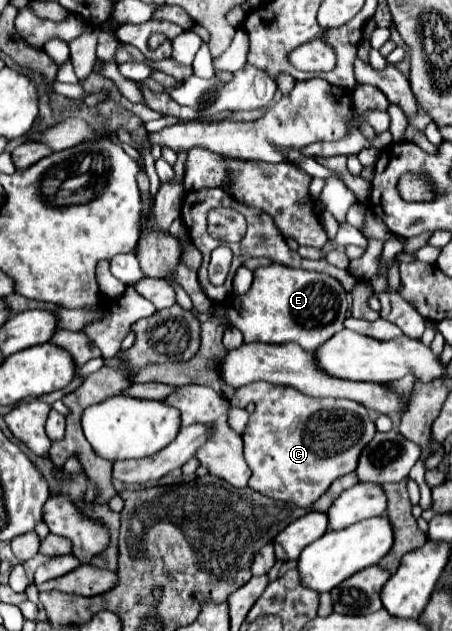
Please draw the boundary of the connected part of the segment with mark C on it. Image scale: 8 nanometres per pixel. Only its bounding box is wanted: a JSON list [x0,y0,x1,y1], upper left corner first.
[232,381,376,509]

